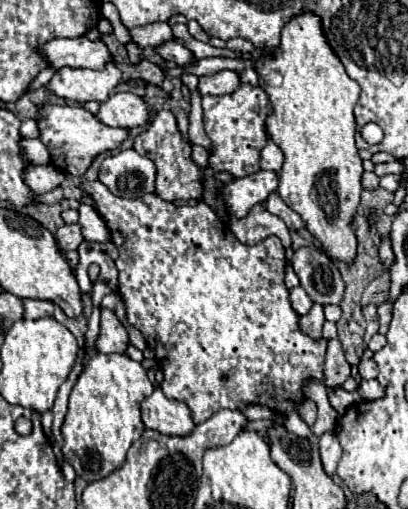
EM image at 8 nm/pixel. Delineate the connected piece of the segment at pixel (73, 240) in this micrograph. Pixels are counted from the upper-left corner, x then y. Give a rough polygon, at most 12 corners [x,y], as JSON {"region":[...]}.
{"region":[[80,223],[60,227],[56,241],[62,251],[84,241]]}

